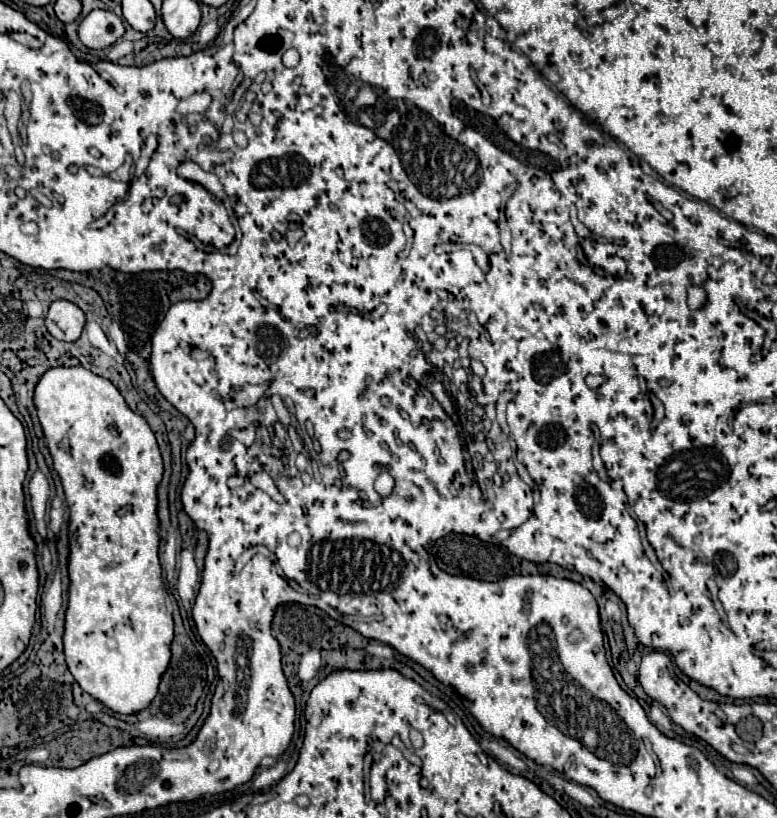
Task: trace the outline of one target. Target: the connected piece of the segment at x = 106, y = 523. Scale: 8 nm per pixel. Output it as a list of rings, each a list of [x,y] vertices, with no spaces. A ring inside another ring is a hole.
[[[56,367],[48,369],[42,379],[36,385],[34,391],[34,405],[38,411],[38,419],[42,429],[46,431],[46,443],[48,449],[54,457],[54,469],[58,471],[64,493],[66,493],[66,503],[70,509],[70,533],[76,533],[76,549],[70,551],[70,563],[68,563],[68,573],[70,573],[70,593],[68,593],[68,609],[66,609],[66,633],[64,633],[64,655],[70,673],[74,675],[76,683],[90,693],[94,699],[104,703],[108,709],[114,713],[122,715],[134,715],[142,709],[146,709],[152,699],[158,695],[158,685],[164,675],[164,671],[170,665],[172,651],[170,645],[174,641],[174,619],[172,613],[166,609],[166,591],[162,583],[162,567],[158,559],[158,547],[160,547],[160,535],[158,535],[158,485],[162,481],[164,465],[162,465],[162,455],[156,443],[156,437],[148,423],[136,415],[120,395],[120,391],[104,377],[94,375],[92,371],[84,367]],[[84,483],[90,483],[90,487],[84,487]]]

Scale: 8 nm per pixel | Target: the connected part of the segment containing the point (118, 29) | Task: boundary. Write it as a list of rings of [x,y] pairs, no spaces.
[[[94,9],[78,27],[80,41],[90,49],[114,45],[124,35],[124,21],[106,9]]]

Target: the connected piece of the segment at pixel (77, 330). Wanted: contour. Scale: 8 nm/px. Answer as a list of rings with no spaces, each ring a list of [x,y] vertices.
[[[54,301],[46,315],[46,327],[58,341],[78,341],[84,323],[82,309],[70,301]]]

